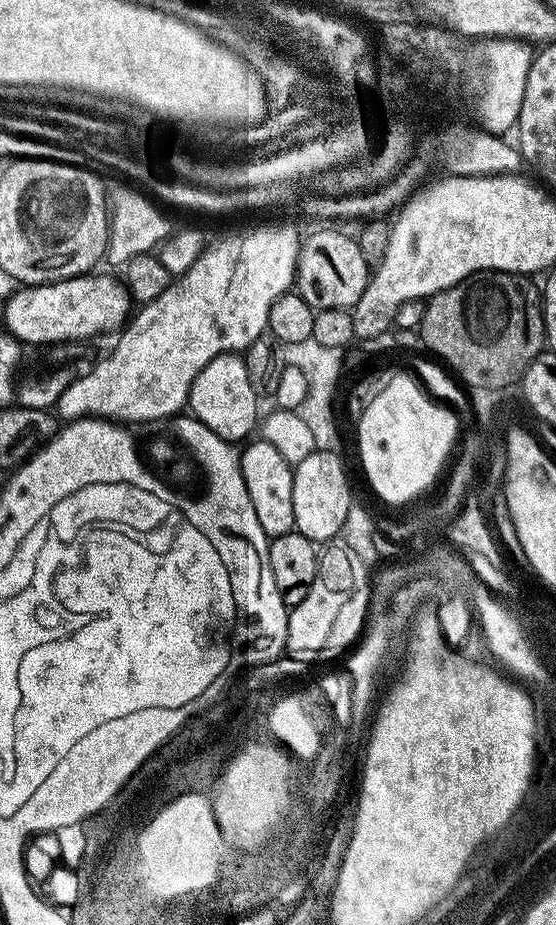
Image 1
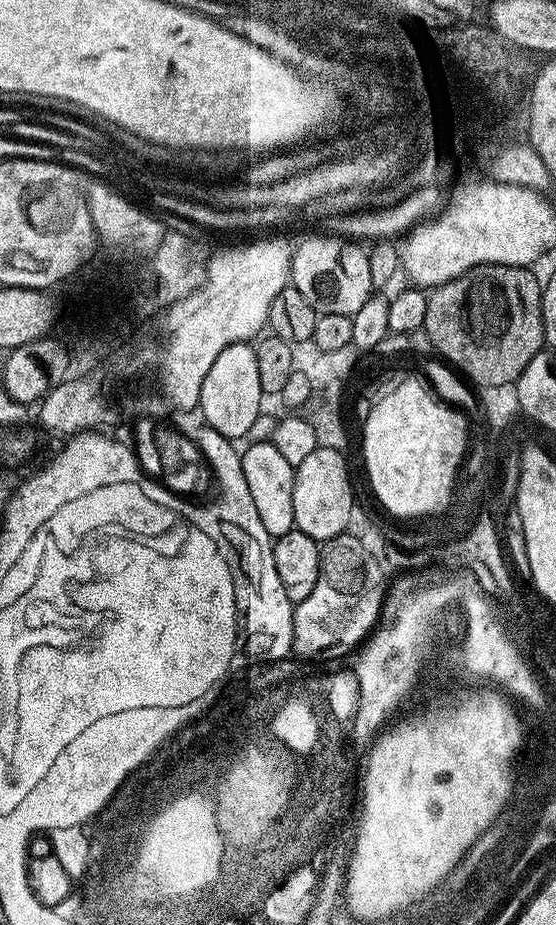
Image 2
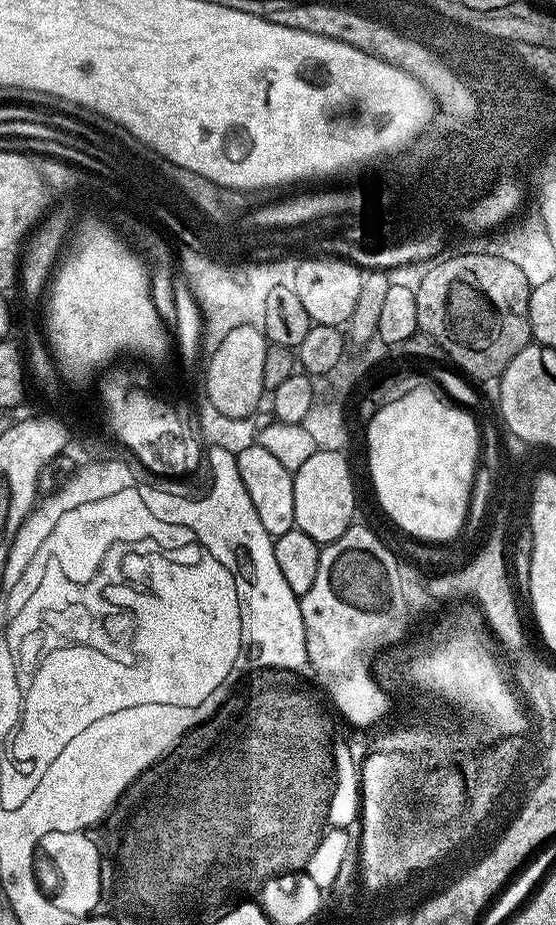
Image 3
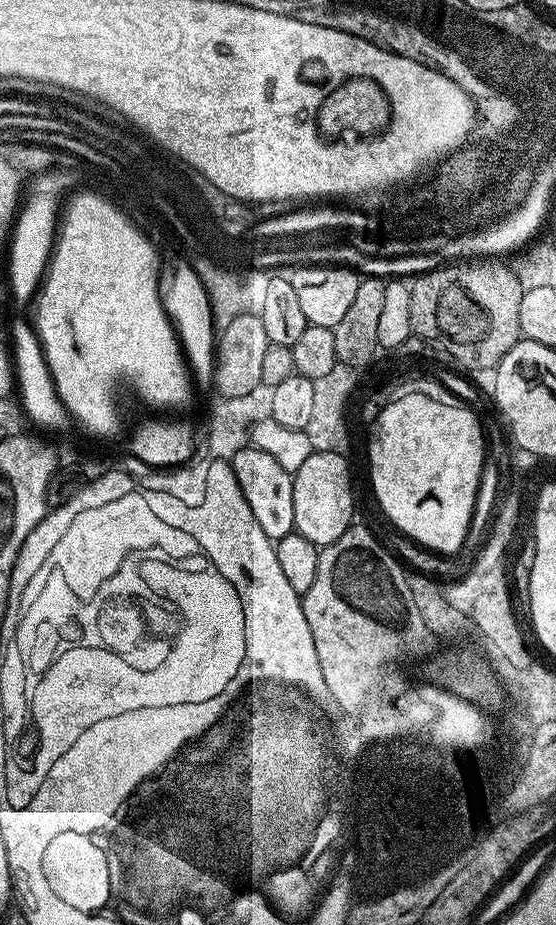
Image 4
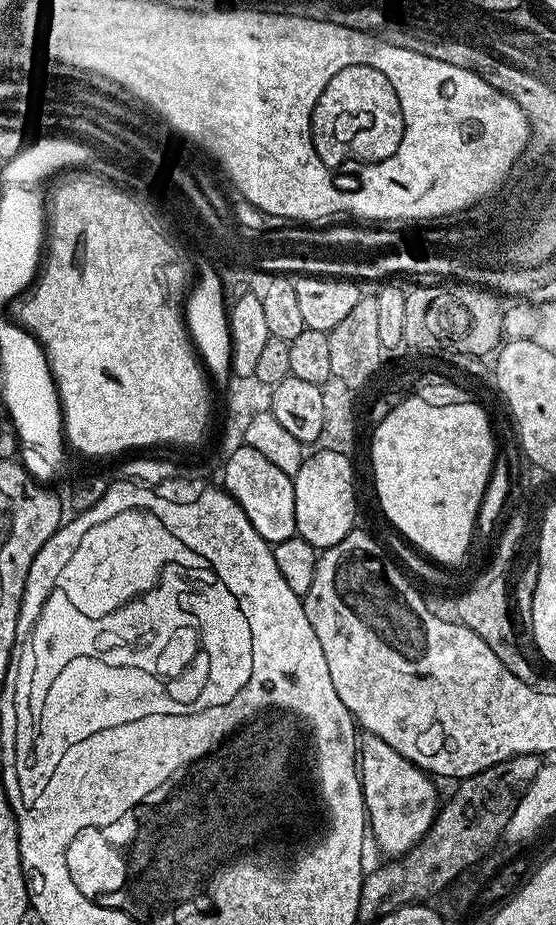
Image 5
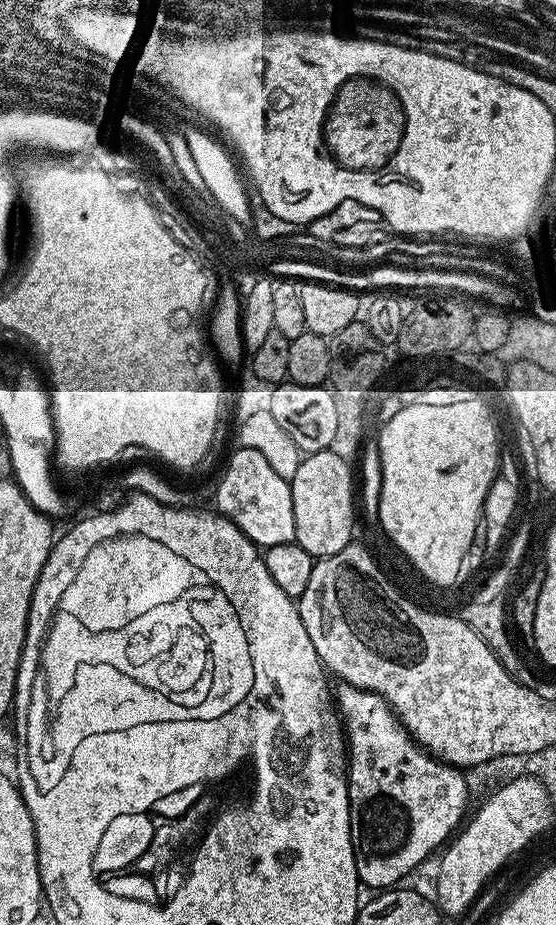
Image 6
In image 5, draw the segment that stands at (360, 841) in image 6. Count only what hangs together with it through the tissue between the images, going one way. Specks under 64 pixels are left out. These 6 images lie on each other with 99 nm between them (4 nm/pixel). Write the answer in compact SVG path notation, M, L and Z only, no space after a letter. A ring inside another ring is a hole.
M361 735L358 740L358 771L360 785L364 791L364 810L366 824L370 829L370 836L376 839L376 844L385 852L385 857L399 858L410 851L415 844L424 837L432 821L436 819L438 800L436 804L436 788L433 777L423 772L418 765L412 764L402 754L382 742L382 738Z

